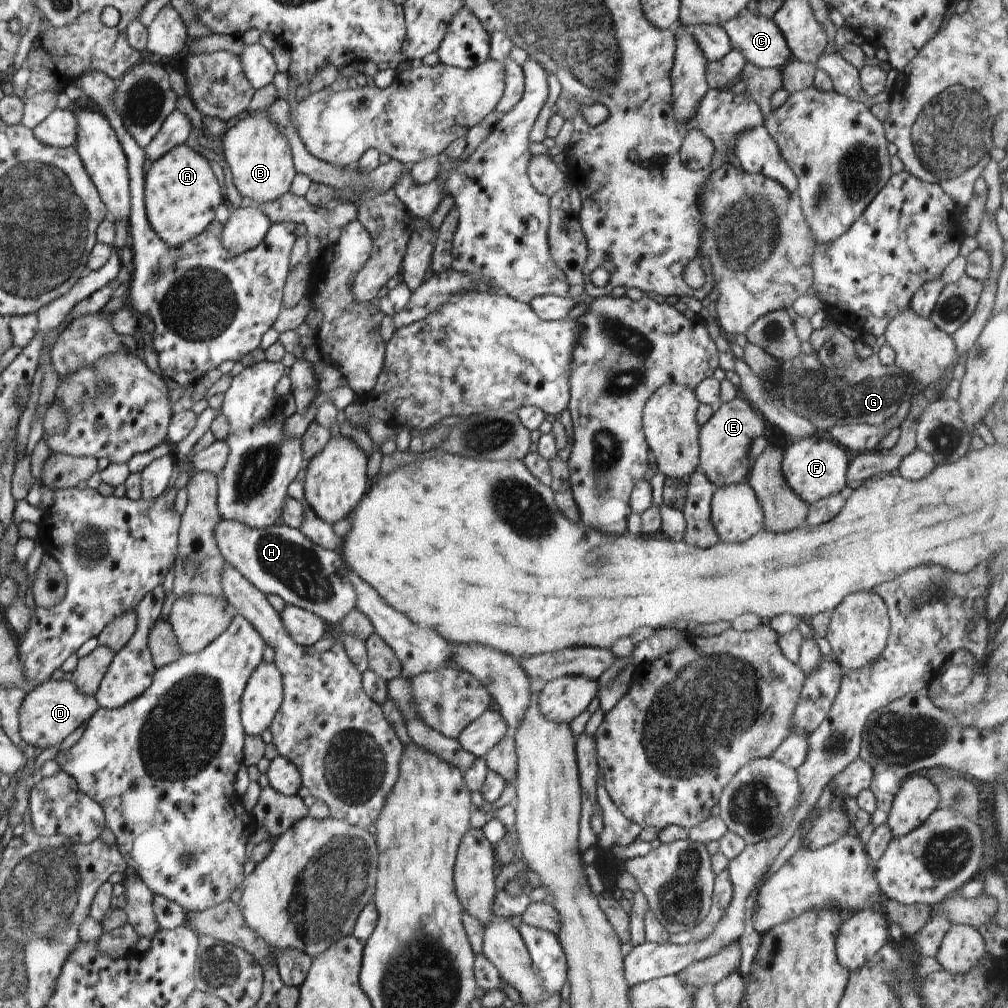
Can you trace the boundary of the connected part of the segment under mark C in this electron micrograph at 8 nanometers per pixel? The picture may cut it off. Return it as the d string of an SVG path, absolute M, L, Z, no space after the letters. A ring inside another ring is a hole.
M744 10L744 16L731 18L721 27L748 63L782 70L792 58L786 39L773 19L760 17Z

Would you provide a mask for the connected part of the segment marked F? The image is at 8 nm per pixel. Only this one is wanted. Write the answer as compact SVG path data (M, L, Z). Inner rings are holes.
M816 434L803 437L785 450L782 472L790 488L804 502L812 504L821 498L840 493L847 484L848 458L832 438Z

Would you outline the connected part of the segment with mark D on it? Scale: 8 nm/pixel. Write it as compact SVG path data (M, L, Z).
M49 680L36 686L26 693L26 698L20 706L20 736L26 744L37 750L44 750L50 746L60 745L81 724L90 720L99 706L95 696L88 696L71 681Z

